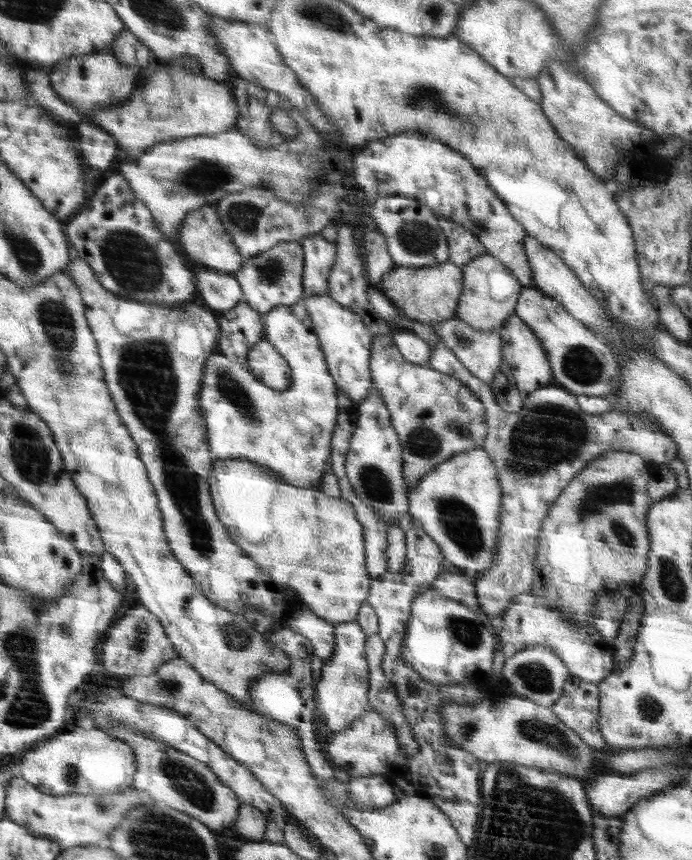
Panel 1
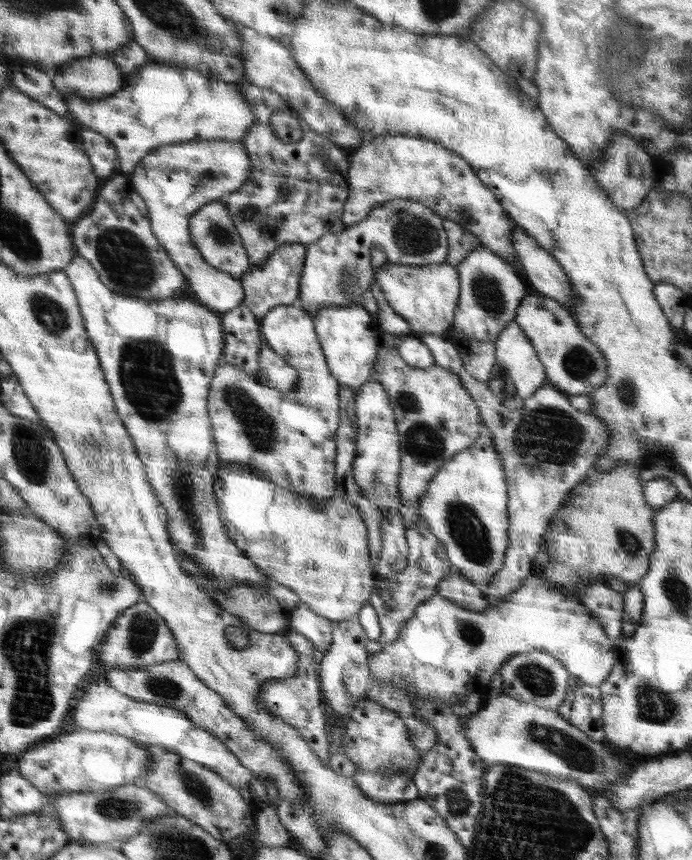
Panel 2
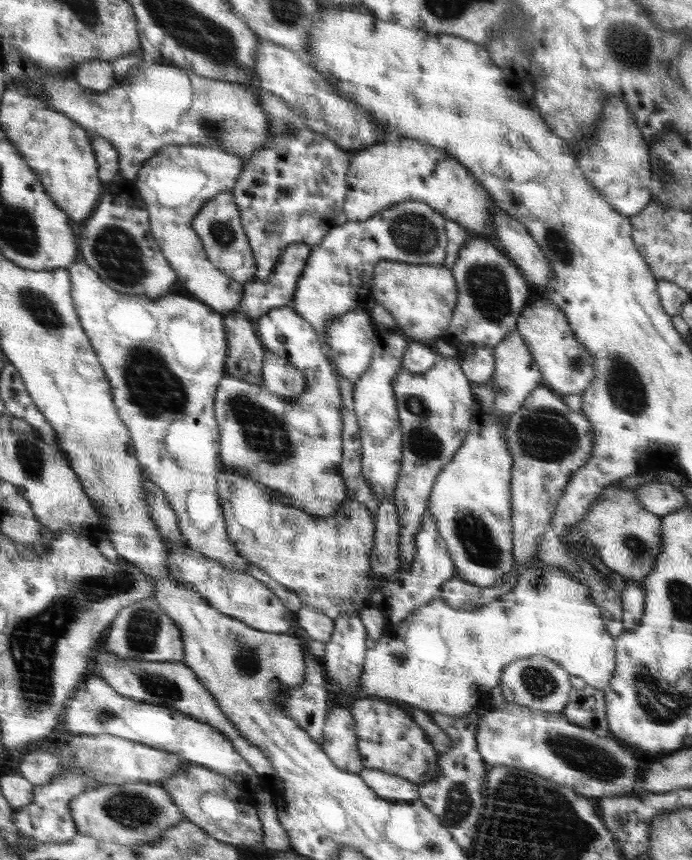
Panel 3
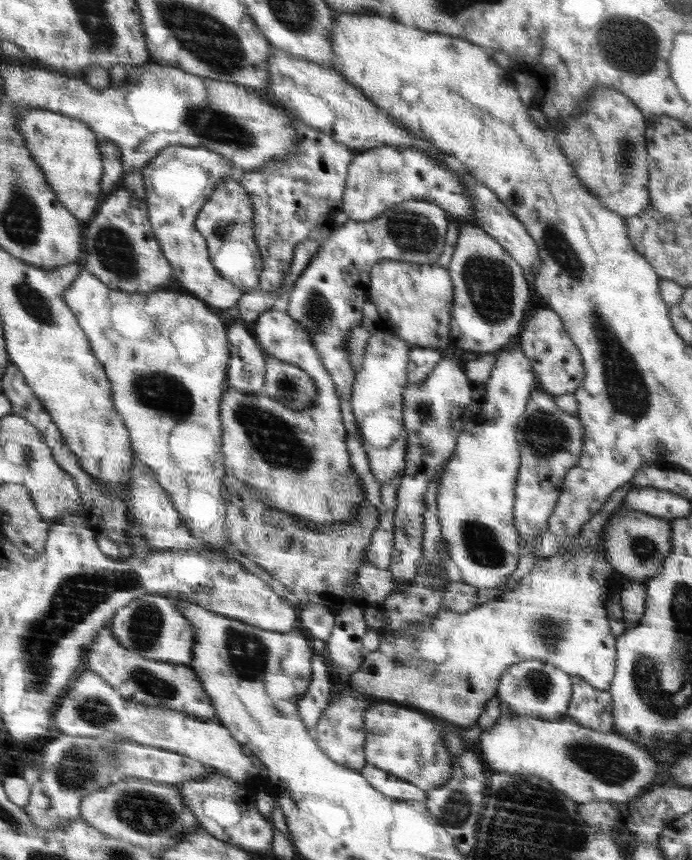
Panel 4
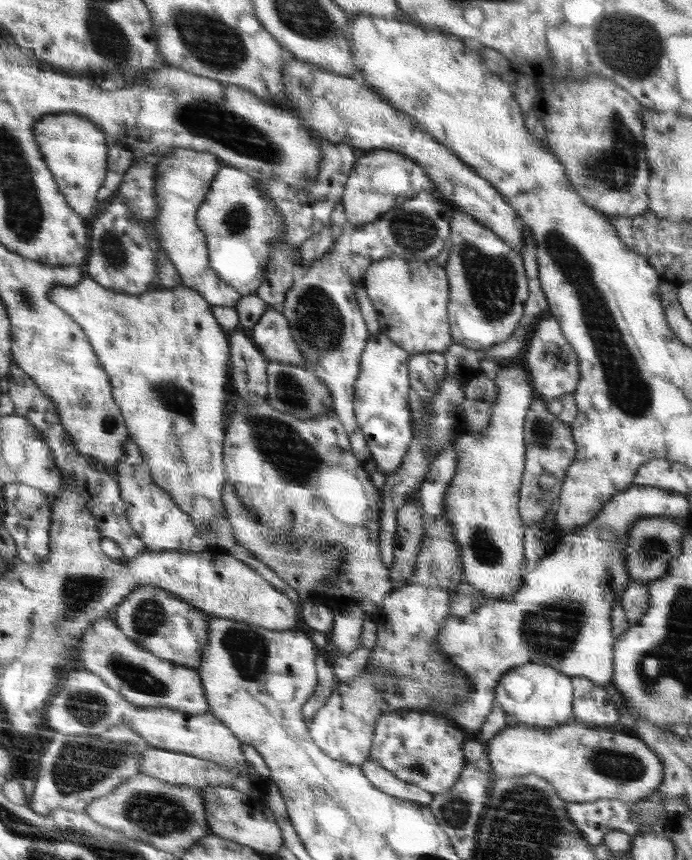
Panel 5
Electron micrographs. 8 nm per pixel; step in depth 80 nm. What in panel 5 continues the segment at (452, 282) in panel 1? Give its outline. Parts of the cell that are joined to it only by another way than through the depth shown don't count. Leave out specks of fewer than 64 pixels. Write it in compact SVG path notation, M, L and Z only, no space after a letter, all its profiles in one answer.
M384 258L372 262L363 286L378 314L379 332L411 353L443 353L450 348L450 324L446 316L448 280L444 268L432 261Z

